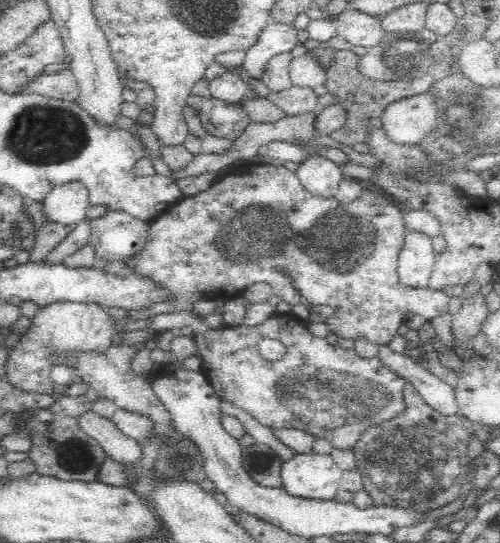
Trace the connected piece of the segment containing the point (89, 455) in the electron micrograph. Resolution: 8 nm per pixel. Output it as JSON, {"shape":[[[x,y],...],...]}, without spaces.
{"shape":[[[58,396],[53,405],[37,418],[29,422],[32,429],[32,449],[28,452],[37,465],[39,474],[55,474],[59,478],[69,478],[85,482],[97,482],[100,468],[108,455],[103,451],[101,444],[93,436],[83,431],[81,418],[91,412],[93,401],[85,396],[75,398]]]}

